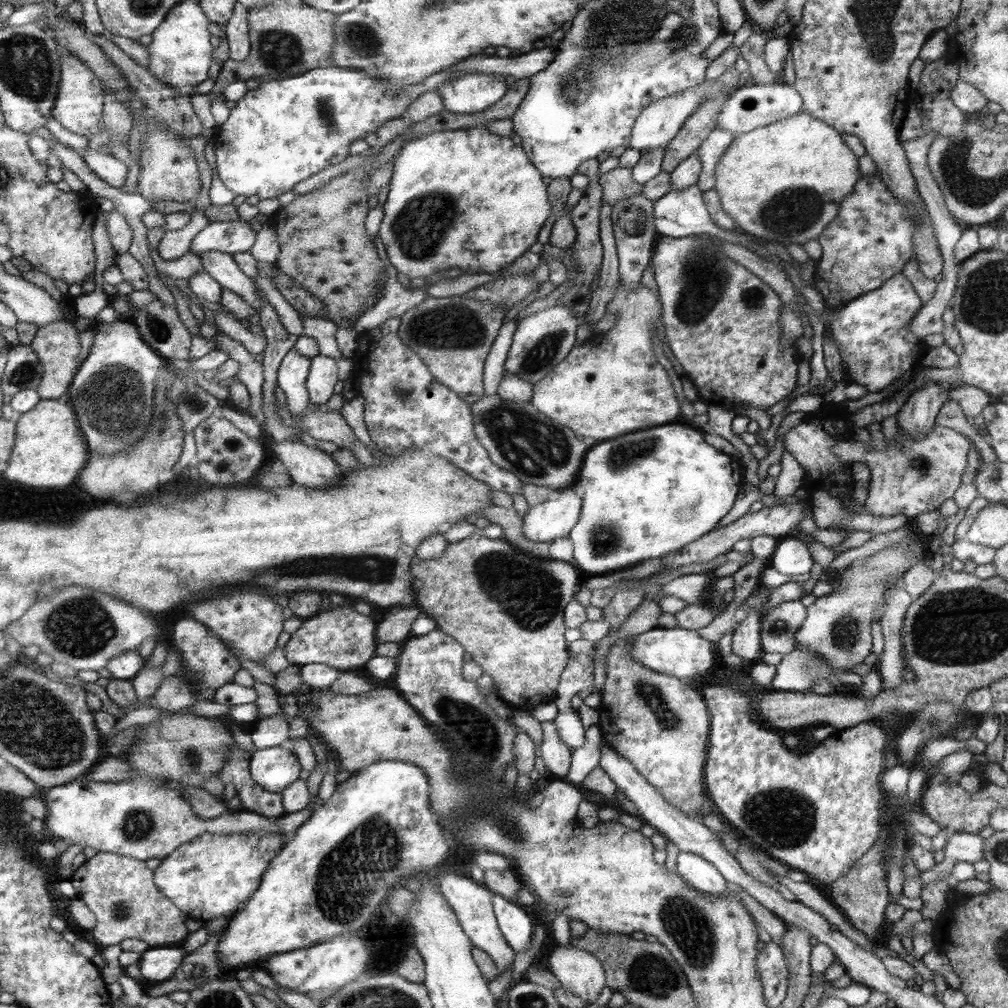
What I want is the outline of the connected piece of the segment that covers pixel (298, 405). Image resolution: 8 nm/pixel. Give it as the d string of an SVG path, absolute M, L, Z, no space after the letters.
M295 347L287 350L279 361L276 385L281 388L286 396L286 404L293 419L303 415L303 409L305 409L308 402L305 381L309 365L310 359L300 355Z

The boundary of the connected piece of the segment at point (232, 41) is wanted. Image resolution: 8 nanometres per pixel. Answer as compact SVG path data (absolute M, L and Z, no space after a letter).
M235 4L235 16L231 16L231 20L227 20L225 24L224 35L228 44L228 58L235 61L244 60L250 49L246 14L247 11L241 4Z

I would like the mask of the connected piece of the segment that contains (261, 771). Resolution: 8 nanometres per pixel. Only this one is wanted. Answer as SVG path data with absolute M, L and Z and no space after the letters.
M276 746L254 752L250 756L248 769L257 785L276 794L298 779L300 765L293 753Z

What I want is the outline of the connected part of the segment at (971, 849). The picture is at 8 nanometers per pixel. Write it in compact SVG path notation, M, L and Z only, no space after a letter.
M957 831L954 832L943 845L943 859L935 863L930 874L921 875L921 886L925 886L935 878L946 878L957 862L968 862L973 864L982 859L981 852L982 838L977 834Z

